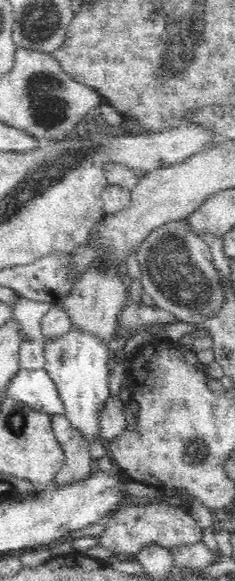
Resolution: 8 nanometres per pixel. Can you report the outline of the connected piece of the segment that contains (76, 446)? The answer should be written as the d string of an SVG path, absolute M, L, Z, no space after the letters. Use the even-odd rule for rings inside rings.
M63 414L51 415L51 425L57 441L64 454L64 465L50 485L67 485L79 483L91 475L91 456L89 442L82 434L73 429L69 420Z

